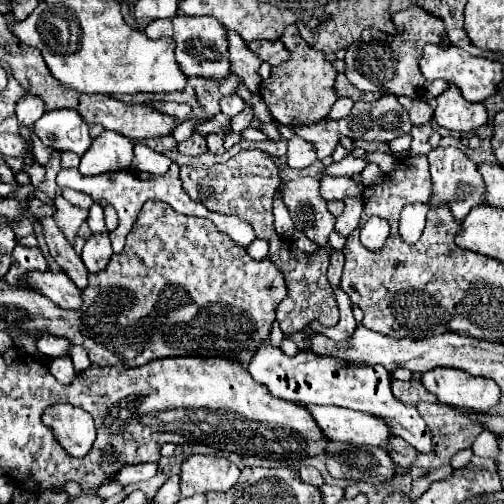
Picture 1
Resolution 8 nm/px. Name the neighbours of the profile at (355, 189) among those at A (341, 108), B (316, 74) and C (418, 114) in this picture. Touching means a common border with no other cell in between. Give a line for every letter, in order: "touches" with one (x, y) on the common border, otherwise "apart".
A: apart
B: apart
C: apart

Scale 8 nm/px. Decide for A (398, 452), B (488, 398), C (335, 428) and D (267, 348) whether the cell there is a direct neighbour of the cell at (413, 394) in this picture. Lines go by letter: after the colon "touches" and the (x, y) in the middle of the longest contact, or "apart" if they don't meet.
A: apart
B: touches (429, 391)
C: apart
D: touches (396, 397)

